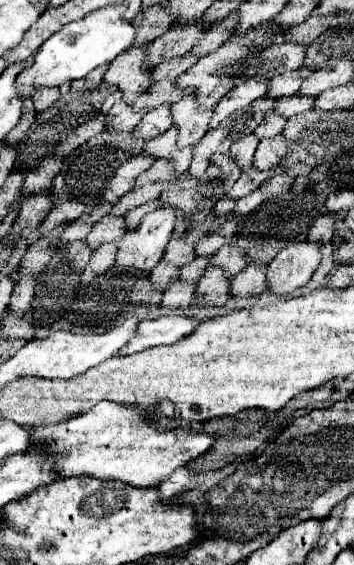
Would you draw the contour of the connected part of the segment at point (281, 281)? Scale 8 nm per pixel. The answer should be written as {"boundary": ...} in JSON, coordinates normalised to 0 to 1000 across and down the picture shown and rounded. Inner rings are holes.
{"boundary":[[[825,427],[757,469],[757,512],[808,522],[876,497],[910,458],[910,430]]]}

